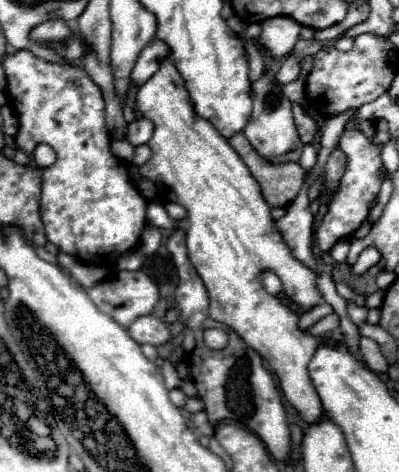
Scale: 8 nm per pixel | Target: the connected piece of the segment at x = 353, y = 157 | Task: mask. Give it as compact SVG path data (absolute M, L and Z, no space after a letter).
M344 130L342 138L340 138L340 148L348 156L348 168L346 168L340 188L336 190L332 202L328 204L328 212L324 214L320 228L316 232L318 246L324 252L328 252L338 240L354 234L354 230L366 220L370 204L378 196L380 184L382 184L382 178L380 178L380 168L382 168L380 150L382 150L382 146L374 146L374 142L368 140L360 130Z

